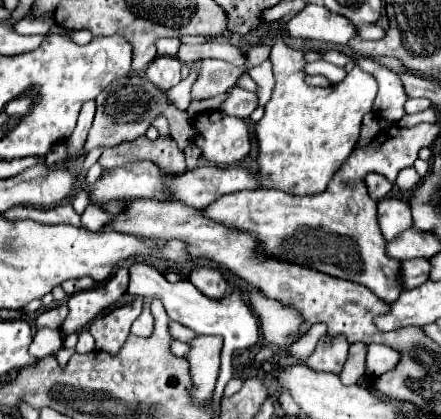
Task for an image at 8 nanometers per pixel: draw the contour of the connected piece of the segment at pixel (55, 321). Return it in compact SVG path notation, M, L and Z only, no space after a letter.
M59 305L55 309L49 309L49 311L39 313L37 319L35 319L35 329L41 331L43 327L47 327L47 329L53 329L53 331L55 329L61 331L61 323L65 321L65 313L67 313L67 307L65 305Z

